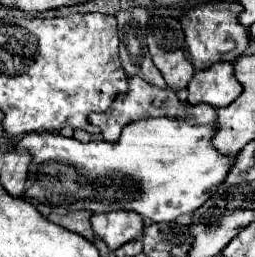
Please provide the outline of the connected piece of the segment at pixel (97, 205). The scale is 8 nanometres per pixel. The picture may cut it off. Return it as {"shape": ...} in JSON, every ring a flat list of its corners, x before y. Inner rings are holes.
{"shape":[[149,117,133,121,123,127,123,133,117,143,107,141,89,141,79,143,77,139,67,139,59,133,31,133,25,135,17,147,29,149,33,155,29,167,29,179,23,193,23,199,29,201,43,217,49,213,69,213,77,209,87,209,91,213,109,213,109,211,135,211,141,217,149,217,155,223,175,221,183,213,191,213,205,203,205,199,217,193,217,187,225,181,235,159,221,155,211,139,217,131,217,125,191,125,173,117]]}

